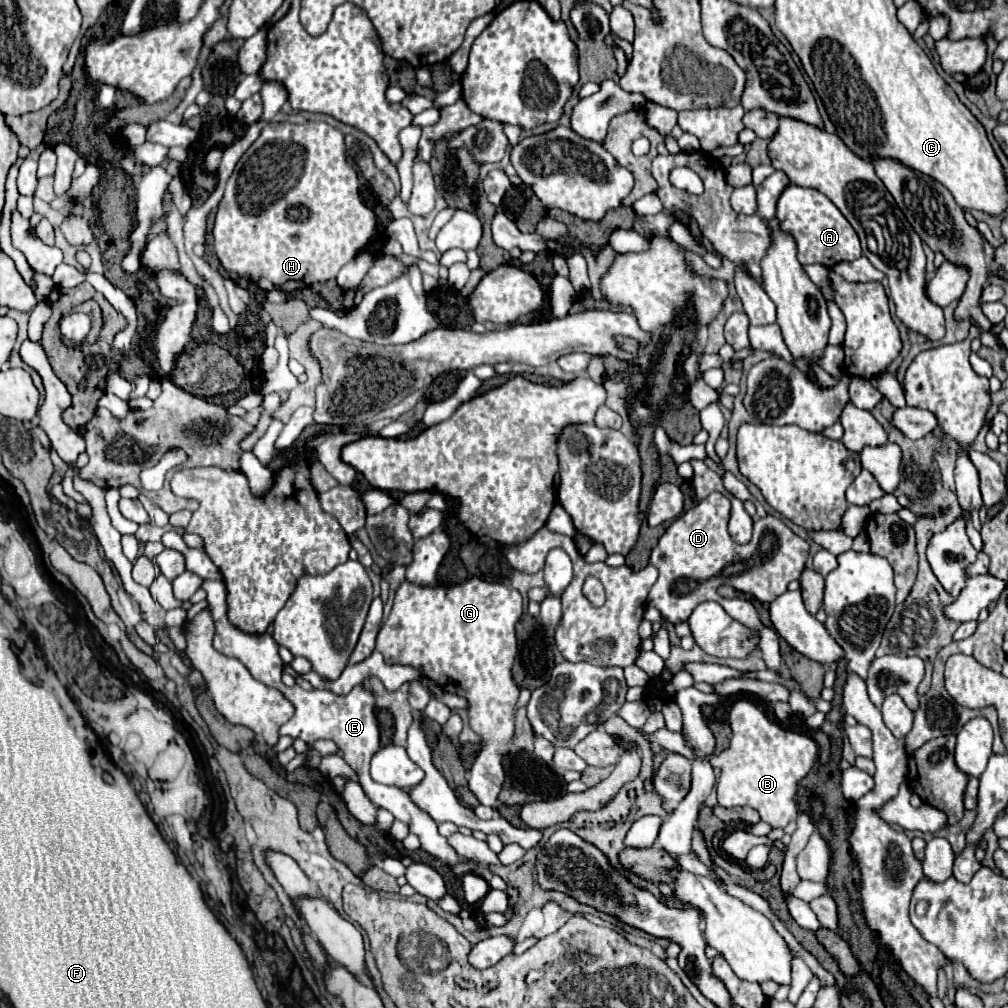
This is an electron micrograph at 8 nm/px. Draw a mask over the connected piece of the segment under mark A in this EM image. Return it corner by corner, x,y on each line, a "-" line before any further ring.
788,185
778,199
776,217
782,221
782,229
788,231
798,245
798,261
806,263
820,263
832,269
836,263
854,261
862,255
860,241
852,225
846,217
838,211
838,207
820,191
806,189
798,185

